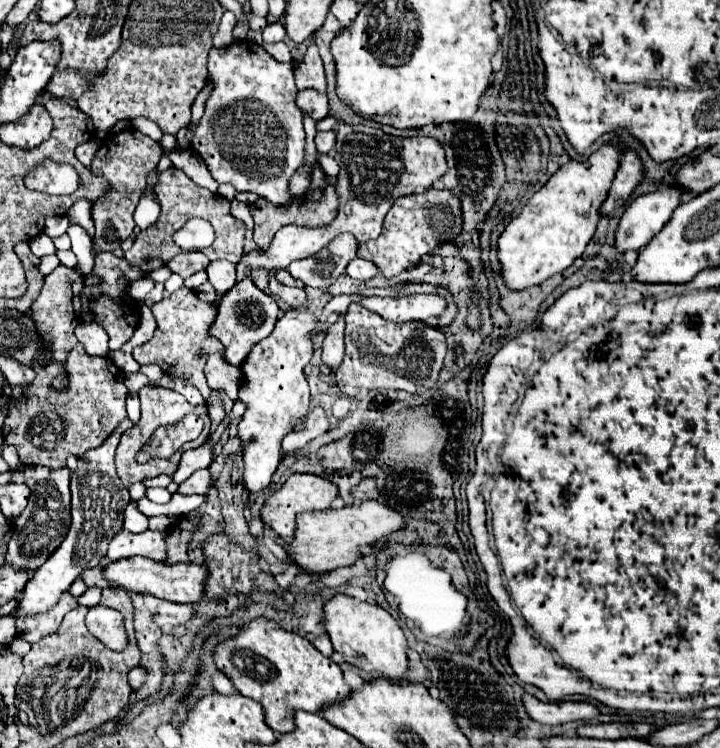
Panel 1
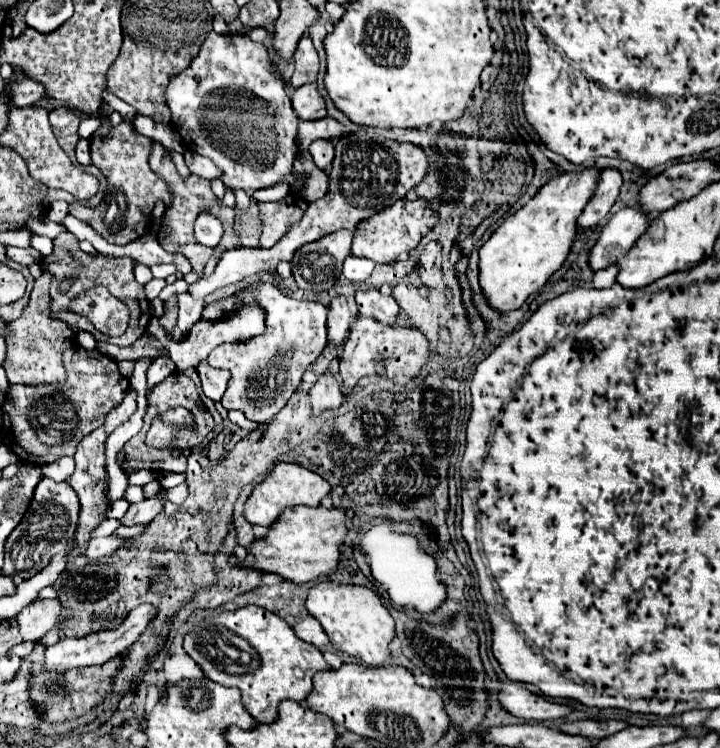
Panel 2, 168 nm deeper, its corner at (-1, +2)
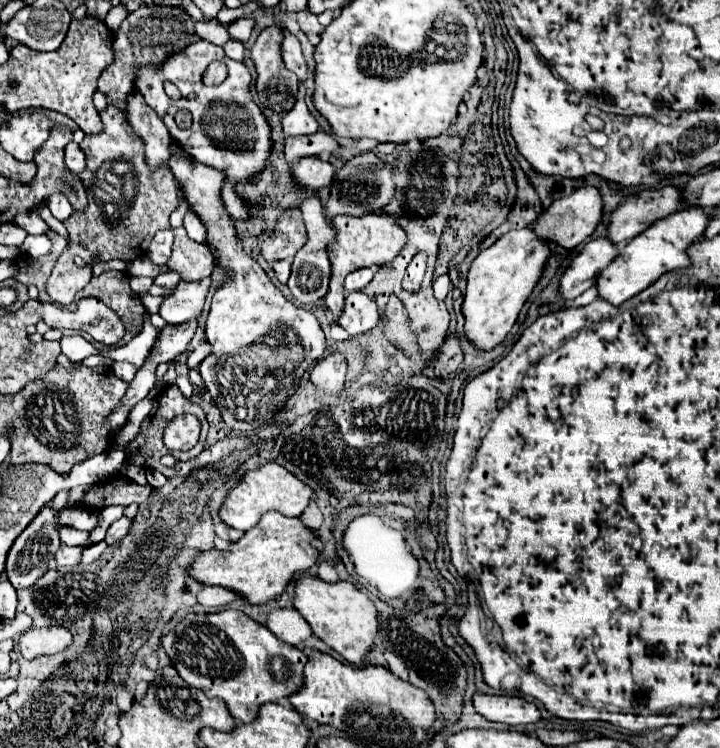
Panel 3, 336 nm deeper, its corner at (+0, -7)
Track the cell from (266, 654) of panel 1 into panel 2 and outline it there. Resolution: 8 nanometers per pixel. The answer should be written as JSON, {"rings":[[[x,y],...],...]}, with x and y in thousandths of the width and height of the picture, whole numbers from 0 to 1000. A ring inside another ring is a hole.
{"rings":[[[342,809],[331,817],[289,822],[267,838],[256,852],[258,873],[283,894],[292,910],[336,924],[336,940],[358,967],[386,961],[386,943],[397,934],[425,937],[433,921],[433,905],[442,897],[456,897],[447,870],[414,854],[408,841],[383,820]]]}

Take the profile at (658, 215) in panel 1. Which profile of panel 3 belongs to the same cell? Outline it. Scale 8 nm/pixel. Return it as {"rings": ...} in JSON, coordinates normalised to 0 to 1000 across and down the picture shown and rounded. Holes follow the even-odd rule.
{"rings":[[[843,318],[821,321],[788,356],[776,374],[776,390],[782,401],[796,401],[821,385],[829,366],[857,342],[857,332]]]}

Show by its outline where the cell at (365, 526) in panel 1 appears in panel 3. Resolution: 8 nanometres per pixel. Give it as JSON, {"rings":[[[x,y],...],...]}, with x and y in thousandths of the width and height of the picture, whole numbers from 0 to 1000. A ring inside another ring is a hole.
{"rings":[[[368,684],[357,703],[343,709],[335,722],[321,725],[318,735],[301,738],[299,733],[276,738],[260,757],[260,767],[285,781],[315,786],[346,807],[368,807],[385,799],[413,765],[432,759],[440,751],[443,735],[432,730],[435,709],[418,701],[415,693],[396,693],[382,684]]]}

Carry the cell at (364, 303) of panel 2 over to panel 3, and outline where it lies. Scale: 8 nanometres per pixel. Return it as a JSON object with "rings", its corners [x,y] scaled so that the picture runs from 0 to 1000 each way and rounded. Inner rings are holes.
{"rings":[[[485,390],[479,396],[479,412],[471,422],[468,436],[474,436],[485,449],[504,447],[526,430],[524,406],[507,390]]]}

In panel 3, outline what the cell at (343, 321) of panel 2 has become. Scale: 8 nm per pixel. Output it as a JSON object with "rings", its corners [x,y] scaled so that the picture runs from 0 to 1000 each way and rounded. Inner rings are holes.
{"rings":[[[510,286],[510,289],[499,289],[499,291],[465,289],[460,294],[460,302],[465,307],[465,321],[460,326],[454,326],[454,340],[457,340],[457,350],[460,350],[460,380],[457,380],[457,390],[451,396],[451,406],[457,409],[464,428],[468,429],[476,418],[482,394],[476,384],[479,369],[496,358],[526,357],[529,353],[540,350],[543,345],[549,345],[563,326],[563,310],[538,286]]]}

